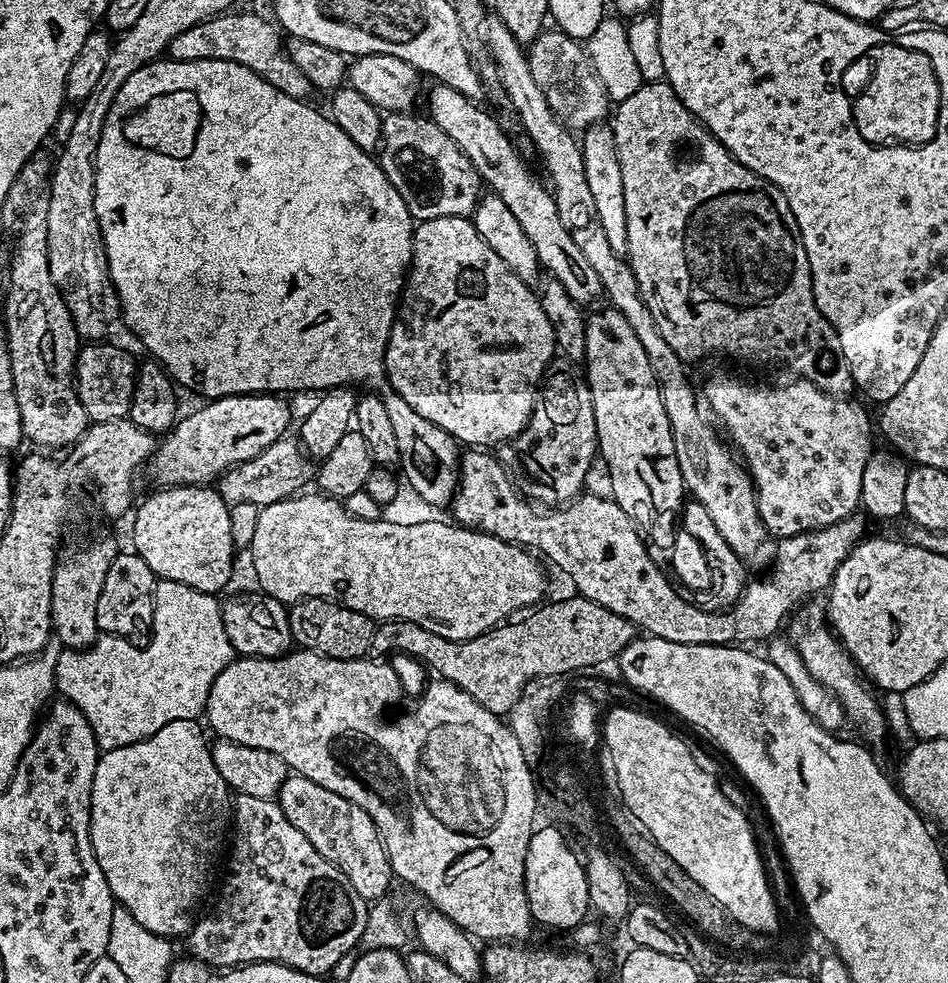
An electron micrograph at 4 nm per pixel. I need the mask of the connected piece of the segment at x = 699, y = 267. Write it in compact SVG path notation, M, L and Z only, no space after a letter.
M667 82L641 83L640 88L634 90L634 94L630 94L630 98L615 105L610 123L622 166L622 190L626 194L626 259L640 287L640 296L646 302L646 306L650 306L650 314L654 314L654 322L662 338L670 342L670 350L678 353L680 359L685 362L700 360L711 352L725 352L726 355L737 356L740 360L777 360L793 372L793 377L809 380L811 384L817 384L823 392L829 392L831 396L847 397L851 393L848 391L853 391L854 388L850 362L846 362L846 354L842 354L842 342L838 342L834 326L816 305L806 246L800 237L798 222L790 210L790 202L786 202L782 190L778 190L778 186L754 174L754 170L735 160L726 150L726 146L722 146L722 142L718 142L718 138L714 138L714 134L710 134L697 120L696 115L677 98L676 91Z

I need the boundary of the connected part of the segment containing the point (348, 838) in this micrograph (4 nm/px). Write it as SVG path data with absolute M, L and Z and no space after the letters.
M289 774L282 782L278 803L290 823L306 834L306 842L310 842L326 862L346 874L350 886L358 890L364 901L385 899L388 887L394 884L390 858L370 814L366 814L362 806L354 806L354 802L342 798L342 794L334 794L334 790L326 790L326 786L318 786L318 782L295 774Z

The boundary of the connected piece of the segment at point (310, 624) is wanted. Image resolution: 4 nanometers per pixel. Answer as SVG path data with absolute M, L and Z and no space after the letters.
M306 596L287 611L290 634L301 649L339 660L358 660L371 653L372 635L377 630L371 616L347 608L345 604L330 600L327 596Z

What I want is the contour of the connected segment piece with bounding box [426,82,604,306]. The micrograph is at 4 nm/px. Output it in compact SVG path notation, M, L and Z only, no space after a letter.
M439 82L431 86L433 88L428 92L427 115L454 141L458 150L462 150L462 154L470 158L481 181L487 187L488 184L492 187L489 188L491 195L506 202L510 214L514 214L518 226L522 226L522 231L526 233L526 238L534 242L534 254L538 254L541 269L548 271L549 268L552 271L549 272L551 279L562 282L566 294L570 294L576 304L587 306L596 299L601 299L604 290L602 282L594 271L594 266L590 266L590 261L582 255L582 250L578 250L574 238L570 238L566 226L562 226L555 195L531 176L519 152L504 133L503 126L486 109L479 108L475 99Z

